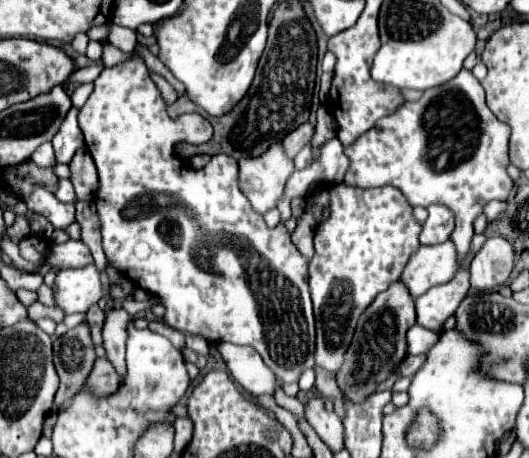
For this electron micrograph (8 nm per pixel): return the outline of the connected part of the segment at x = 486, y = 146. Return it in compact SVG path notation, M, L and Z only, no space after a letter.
M463 68L451 82L445 82L433 90L427 90L421 96L421 100L405 102L395 114L377 120L377 126L373 126L373 130L365 132L361 138L357 138L353 146L345 148L345 152L351 158L351 168L345 174L345 184L353 184L359 188L395 186L405 194L405 198L409 200L413 208L441 204L441 206L447 206L455 216L453 244L457 250L457 272L453 280L431 288L429 292L425 292L423 296L415 300L417 324L433 330L435 334L443 332L445 320L455 314L457 306L463 302L463 298L469 292L469 270L463 266L463 262L471 250L473 220L483 212L483 206L487 202L507 200L513 190L513 180L507 174L509 134L511 134L509 126L497 120L497 116L485 106L485 92L481 82L469 70Z

